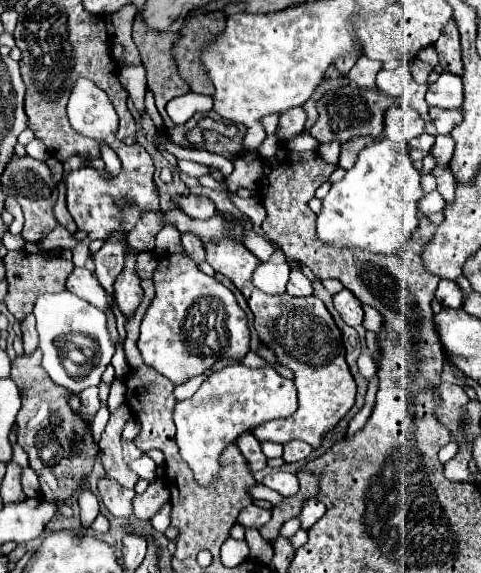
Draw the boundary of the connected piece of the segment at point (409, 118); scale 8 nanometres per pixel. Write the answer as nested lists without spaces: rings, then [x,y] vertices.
[[[389,108],[385,112],[385,138],[403,144],[423,134],[423,120],[413,108]]]

